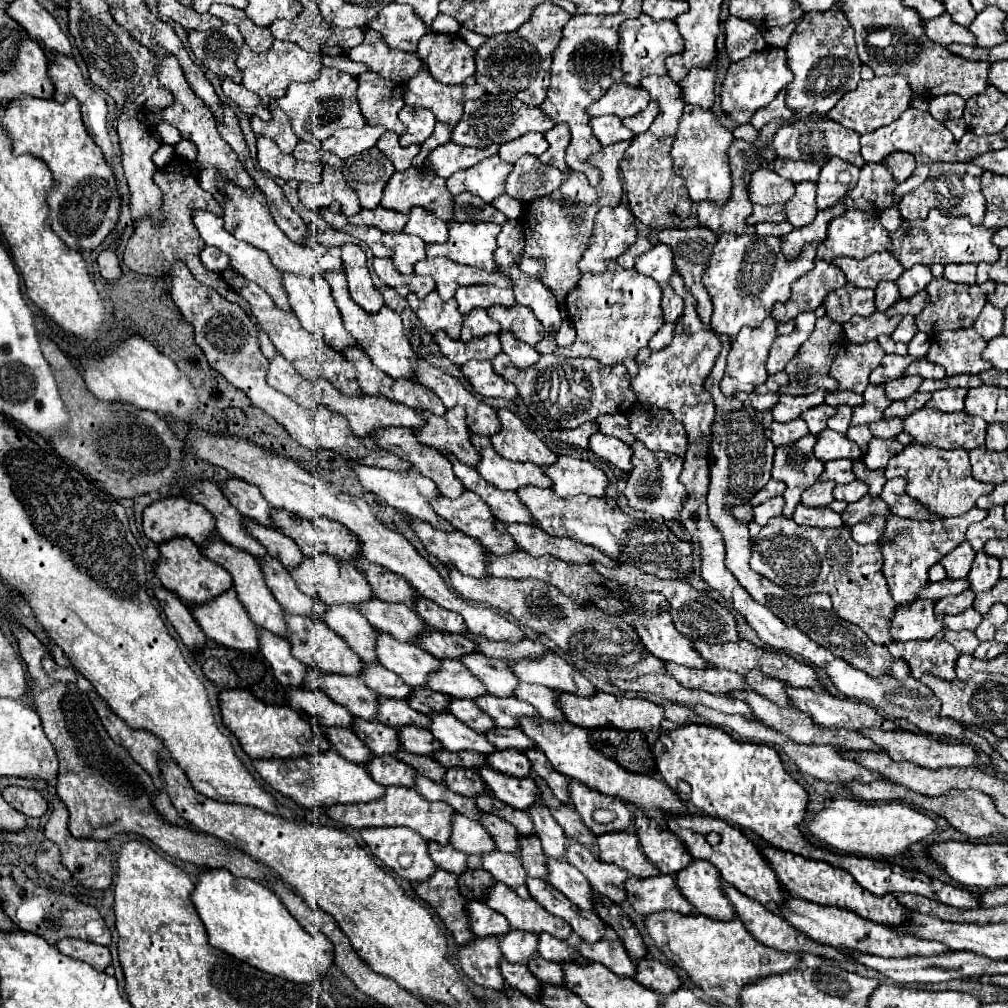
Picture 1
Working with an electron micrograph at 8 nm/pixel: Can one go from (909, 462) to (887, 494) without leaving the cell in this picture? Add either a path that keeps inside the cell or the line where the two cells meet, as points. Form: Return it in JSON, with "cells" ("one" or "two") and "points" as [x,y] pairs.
{"cells":"two","points":[[887,480],[896,477],[907,479],[906,491],[908,495],[912,499],[916,499],[916,501],[926,505],[928,509],[938,514],[939,518]]}

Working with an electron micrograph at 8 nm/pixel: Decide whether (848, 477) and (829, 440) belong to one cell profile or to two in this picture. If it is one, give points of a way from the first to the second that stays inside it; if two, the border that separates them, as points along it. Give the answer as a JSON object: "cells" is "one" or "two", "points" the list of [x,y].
{"cells":"two","points":[[825,462],[840,460],[843,458],[851,459],[853,461]]}

